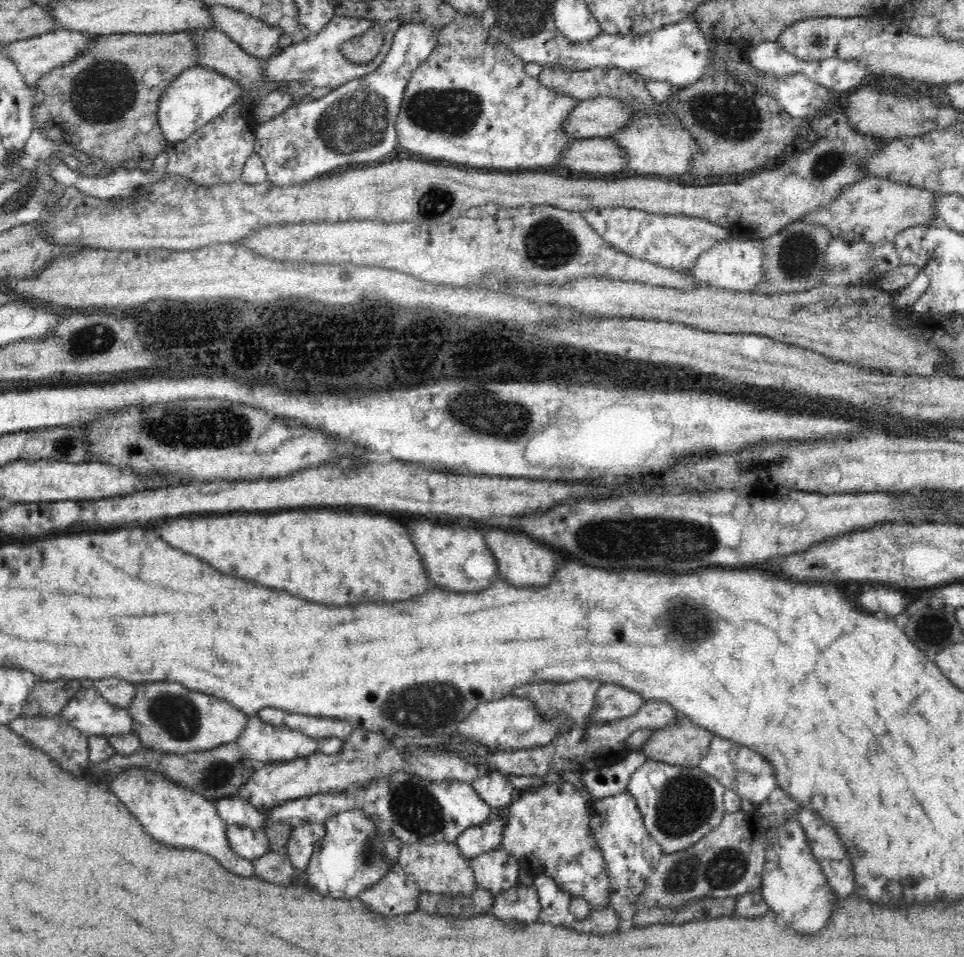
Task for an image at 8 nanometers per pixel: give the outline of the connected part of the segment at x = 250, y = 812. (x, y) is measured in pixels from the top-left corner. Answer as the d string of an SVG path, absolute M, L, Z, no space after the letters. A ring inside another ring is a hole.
M236 796L218 798L216 809L218 809L218 816L227 826L244 825L262 830L266 828L264 814L244 798Z

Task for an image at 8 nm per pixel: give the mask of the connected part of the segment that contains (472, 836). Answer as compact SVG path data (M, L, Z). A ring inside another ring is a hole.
M493 808L486 823L464 830L455 842L461 855L468 861L482 852L496 849L501 845L505 827L505 811Z

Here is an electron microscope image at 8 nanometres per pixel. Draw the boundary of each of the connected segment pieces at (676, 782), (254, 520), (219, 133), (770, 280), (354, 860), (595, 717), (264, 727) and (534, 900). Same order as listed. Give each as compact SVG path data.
M647 760L646 764L642 764L642 766L640 766L640 768L634 772L632 779L630 780L627 792L636 799L640 814L643 816L645 827L648 829L648 832L652 836L654 842L662 847L664 854L672 854L674 852L680 852L690 848L692 845L696 844L696 842L699 842L707 832L710 832L710 830L714 830L714 828L720 826L726 813L725 803L723 802L726 789L722 787L721 783L718 783L716 778L706 774L699 766L694 766L691 769L690 767L679 767L676 765L666 764L665 762Z
M298 510L282 514L252 514L252 516L220 516L220 518L196 518L180 516L166 522L158 536L172 548L178 548L202 558L212 568L240 576L266 588L286 590L294 596L316 604L328 606L356 606L364 602L402 602L422 596L432 582L424 571L422 557L414 546L406 526L380 514L348 514L332 510Z
M241 104L225 108L206 126L199 128L181 143L167 143L166 173L189 178L199 186L210 187L226 185L240 181L246 161L255 149L255 134L246 113L242 112Z
M796 221L786 225L776 234L761 240L764 258L762 263L763 283L758 294L780 292L804 292L818 287L820 276L824 274L824 252L835 236L828 229L808 221Z
M340 812L324 822L325 838L314 844L314 852L305 869L308 886L320 894L334 894L342 898L356 897L359 892L375 885L392 868L383 856L382 829L374 824L363 812Z
M610 683L599 686L595 694L595 703L584 726L602 725L614 720L632 716L645 703L636 692Z
M258 715L248 717L248 724L236 743L240 752L257 765L296 760L318 751L317 739L268 724Z
M517 883L495 896L492 903L492 914L506 922L522 922L532 924L540 914L540 899L535 888Z

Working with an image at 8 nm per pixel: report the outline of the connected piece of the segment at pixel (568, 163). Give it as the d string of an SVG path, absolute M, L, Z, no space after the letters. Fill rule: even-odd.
M602 136L573 139L558 164L576 172L611 175L627 170L628 157L612 137Z

